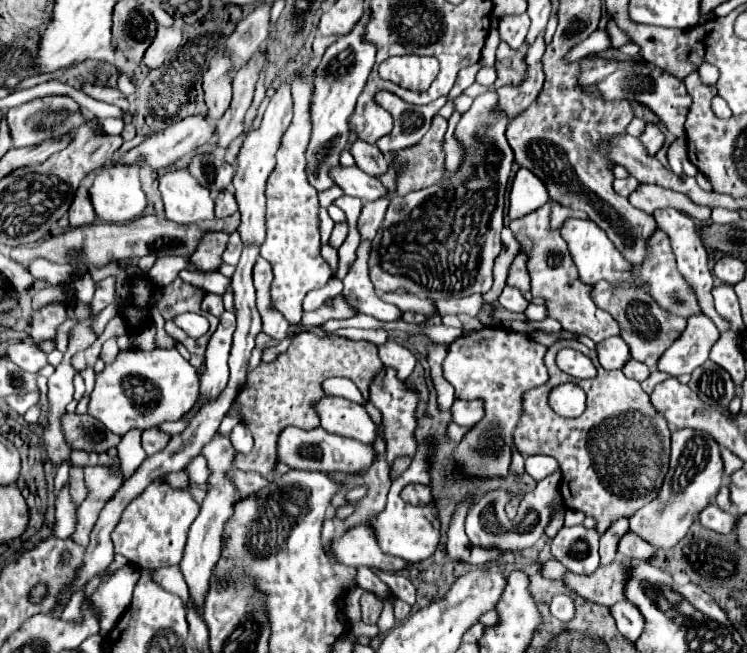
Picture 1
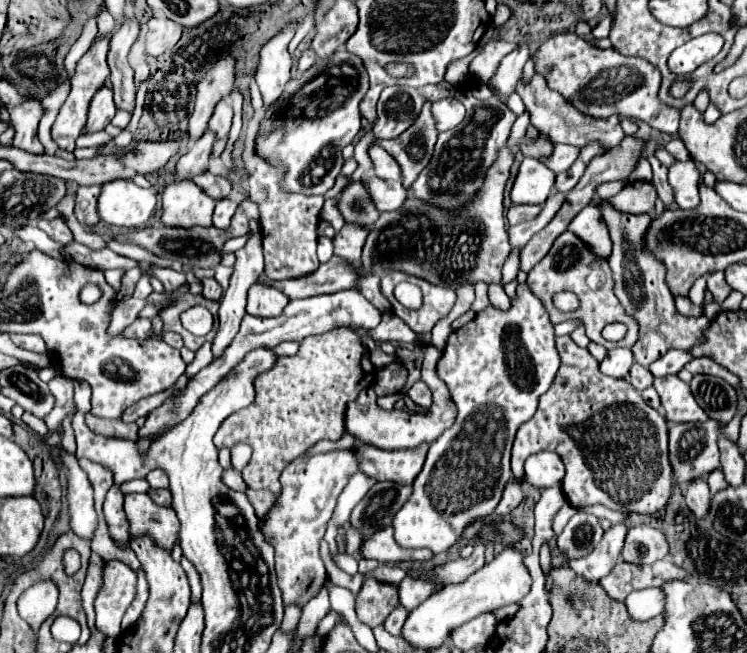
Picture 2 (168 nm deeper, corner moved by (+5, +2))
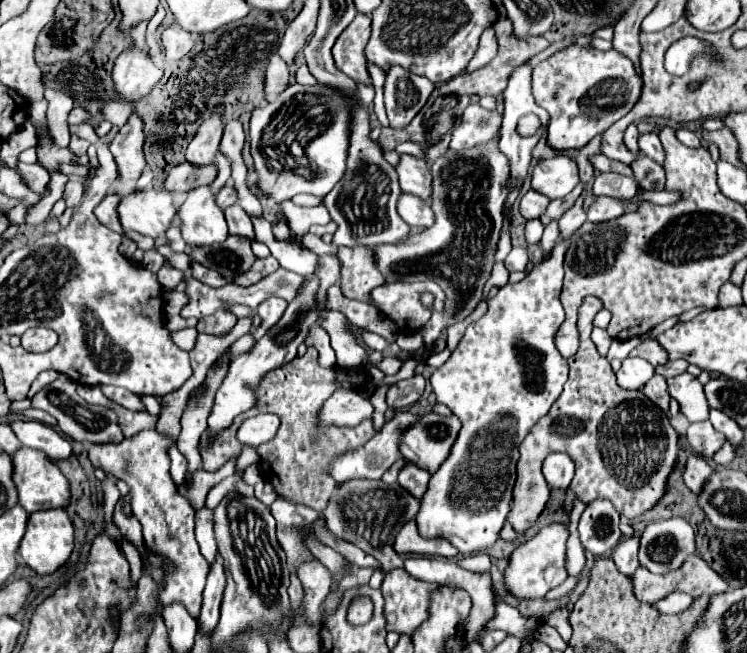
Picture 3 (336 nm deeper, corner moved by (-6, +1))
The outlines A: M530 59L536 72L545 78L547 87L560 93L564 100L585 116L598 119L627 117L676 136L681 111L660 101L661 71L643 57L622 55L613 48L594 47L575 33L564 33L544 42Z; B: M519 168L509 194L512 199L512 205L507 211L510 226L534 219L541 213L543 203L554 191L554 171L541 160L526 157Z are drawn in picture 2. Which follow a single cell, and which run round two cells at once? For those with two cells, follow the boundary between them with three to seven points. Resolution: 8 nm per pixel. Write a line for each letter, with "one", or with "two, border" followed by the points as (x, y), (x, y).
A: one
B: two, border (512, 204), (538, 204), (541, 207)

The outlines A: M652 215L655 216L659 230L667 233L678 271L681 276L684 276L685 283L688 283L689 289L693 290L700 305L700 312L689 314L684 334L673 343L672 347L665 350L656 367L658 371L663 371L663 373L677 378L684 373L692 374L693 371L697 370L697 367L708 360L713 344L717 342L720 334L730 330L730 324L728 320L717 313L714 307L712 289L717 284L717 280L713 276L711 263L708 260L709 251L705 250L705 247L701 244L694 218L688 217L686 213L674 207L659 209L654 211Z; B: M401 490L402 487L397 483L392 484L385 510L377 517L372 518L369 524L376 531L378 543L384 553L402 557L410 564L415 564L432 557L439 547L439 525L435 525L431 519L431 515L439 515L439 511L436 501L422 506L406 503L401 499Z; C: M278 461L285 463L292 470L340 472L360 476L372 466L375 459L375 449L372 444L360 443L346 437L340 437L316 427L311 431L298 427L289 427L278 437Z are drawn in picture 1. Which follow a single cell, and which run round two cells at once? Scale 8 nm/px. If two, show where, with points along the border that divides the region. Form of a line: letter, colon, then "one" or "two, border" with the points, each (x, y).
A: two, border (700, 312), (713, 323), (720, 333)
B: one
C: one

